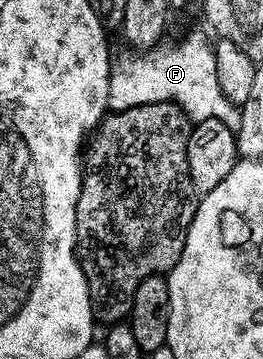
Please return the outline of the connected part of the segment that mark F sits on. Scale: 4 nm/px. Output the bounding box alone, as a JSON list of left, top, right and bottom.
[108,31,241,131]

